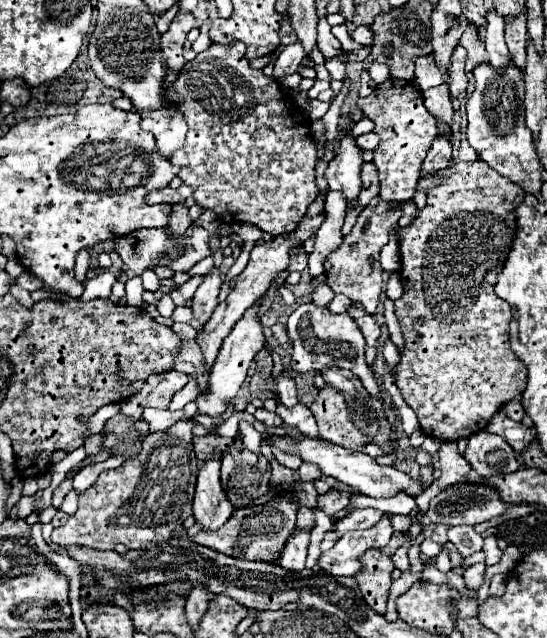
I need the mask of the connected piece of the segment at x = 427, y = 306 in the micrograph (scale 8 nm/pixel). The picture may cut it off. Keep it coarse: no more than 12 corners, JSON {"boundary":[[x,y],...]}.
{"boundary":[[480,159],[400,229],[396,385],[458,441],[526,389],[494,293],[524,191]]}

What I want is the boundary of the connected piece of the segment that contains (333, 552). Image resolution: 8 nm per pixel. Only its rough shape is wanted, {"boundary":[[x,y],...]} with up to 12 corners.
{"boundary":[[384,517],[376,527],[346,533],[322,553],[322,571],[354,577],[362,571],[362,555],[382,549],[392,537]]}

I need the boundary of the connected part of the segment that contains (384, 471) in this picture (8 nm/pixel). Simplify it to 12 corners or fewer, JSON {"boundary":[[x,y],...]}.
{"boundary":[[274,437],[286,453],[370,497],[428,487],[324,439]]}

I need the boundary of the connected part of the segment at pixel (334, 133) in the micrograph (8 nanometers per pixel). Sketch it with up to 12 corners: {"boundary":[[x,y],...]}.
{"boundary":[[344,79],[342,91],[334,97],[330,111],[322,117],[328,131],[324,159],[332,161],[334,141],[340,129],[340,107],[350,81]]}

